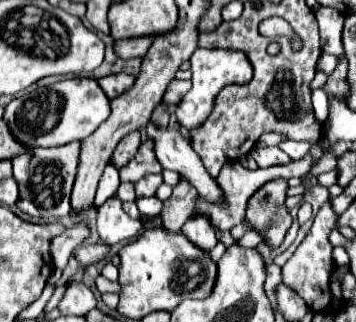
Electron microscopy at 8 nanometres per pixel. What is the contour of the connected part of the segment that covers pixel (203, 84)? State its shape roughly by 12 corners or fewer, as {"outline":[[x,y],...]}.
{"outline":[[197,48],[193,88],[177,104],[187,130],[209,116],[223,86],[247,84],[241,52]]}

